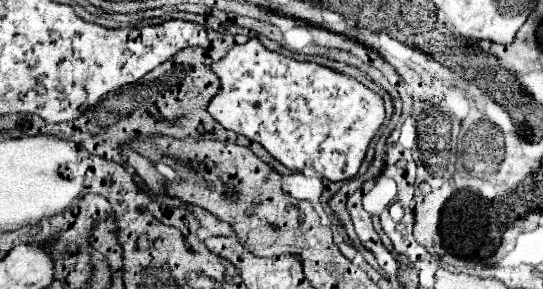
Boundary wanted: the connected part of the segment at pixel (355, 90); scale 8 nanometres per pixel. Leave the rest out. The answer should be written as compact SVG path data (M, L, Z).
M250 38L246 44L230 48L226 58L212 64L212 70L220 76L222 82L220 98L212 98L208 106L208 112L214 120L218 120L226 130L260 142L286 168L298 172L312 168L326 176L330 182L342 182L358 174L366 150L386 118L384 100L378 92L370 90L348 74L330 70L328 66L296 62L282 54L278 56L278 52L264 48L258 38Z

